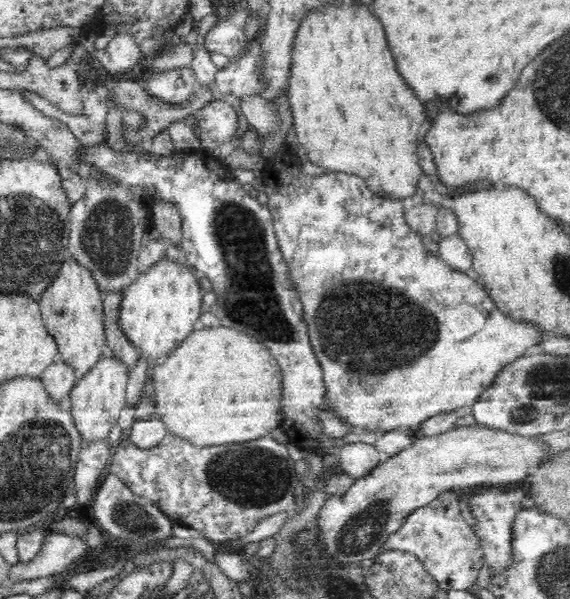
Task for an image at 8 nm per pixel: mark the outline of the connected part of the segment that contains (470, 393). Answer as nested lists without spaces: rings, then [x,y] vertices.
[[[284,141],[270,156],[265,159],[265,167],[262,173],[262,182],[265,184],[265,192],[268,196],[267,206],[273,216],[273,225],[280,243],[280,251],[290,267],[290,275],[294,276],[296,289],[302,294],[309,327],[309,336],[316,351],[316,357],[322,366],[325,384],[326,397],[332,405],[333,413],[340,421],[350,424],[357,432],[372,431],[377,434],[386,431],[409,429],[413,432],[416,427],[427,418],[436,414],[447,413],[458,410],[462,406],[472,407],[479,399],[479,396],[492,384],[503,372],[508,364],[518,360],[520,356],[538,350],[538,346],[548,337],[550,332],[545,332],[536,322],[524,322],[524,320],[513,320],[509,314],[498,309],[496,302],[482,284],[472,280],[465,272],[452,270],[442,257],[434,256],[424,245],[422,235],[413,232],[406,222],[406,210],[410,205],[407,199],[400,197],[387,197],[378,195],[372,191],[368,181],[364,177],[348,174],[333,173],[328,177],[310,176],[304,172],[304,166],[310,164],[306,149],[300,144],[299,147],[290,149],[292,146]]]

